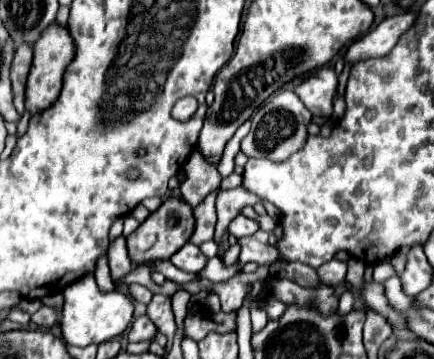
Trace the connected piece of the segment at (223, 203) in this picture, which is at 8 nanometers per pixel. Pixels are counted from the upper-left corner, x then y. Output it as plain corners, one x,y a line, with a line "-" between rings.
242,187
236,189
220,189
220,193
216,195
216,211
218,211
218,225
216,225
216,235
214,241
218,243
222,233
228,229
228,223
232,221
232,217
236,217
240,213
240,209
244,205
256,205
260,203
260,199
252,193
248,193

